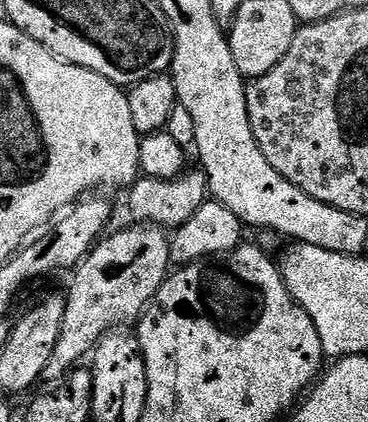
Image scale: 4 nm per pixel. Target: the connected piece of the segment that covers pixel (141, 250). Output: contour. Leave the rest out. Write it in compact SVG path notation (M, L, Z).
M134 225L128 230L119 230L116 234L108 233L102 240L96 242L86 258L70 275L71 287L65 290L67 303L65 304L65 320L61 320L61 336L57 336L57 348L53 348L53 356L49 356L49 364L43 373L43 378L48 383L54 384L59 379L66 378L82 363L79 361L83 357L86 359L94 351L97 343L112 330L130 327L127 326L130 322L131 325L138 323L147 305L153 300L153 296L159 291L172 269L171 243L168 235L158 226Z

